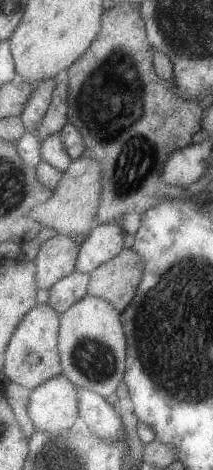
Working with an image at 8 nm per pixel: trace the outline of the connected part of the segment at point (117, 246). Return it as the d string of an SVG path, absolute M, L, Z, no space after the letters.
M113 223L98 224L81 239L78 272L91 273L101 264L115 258L124 249L125 235L120 225Z

